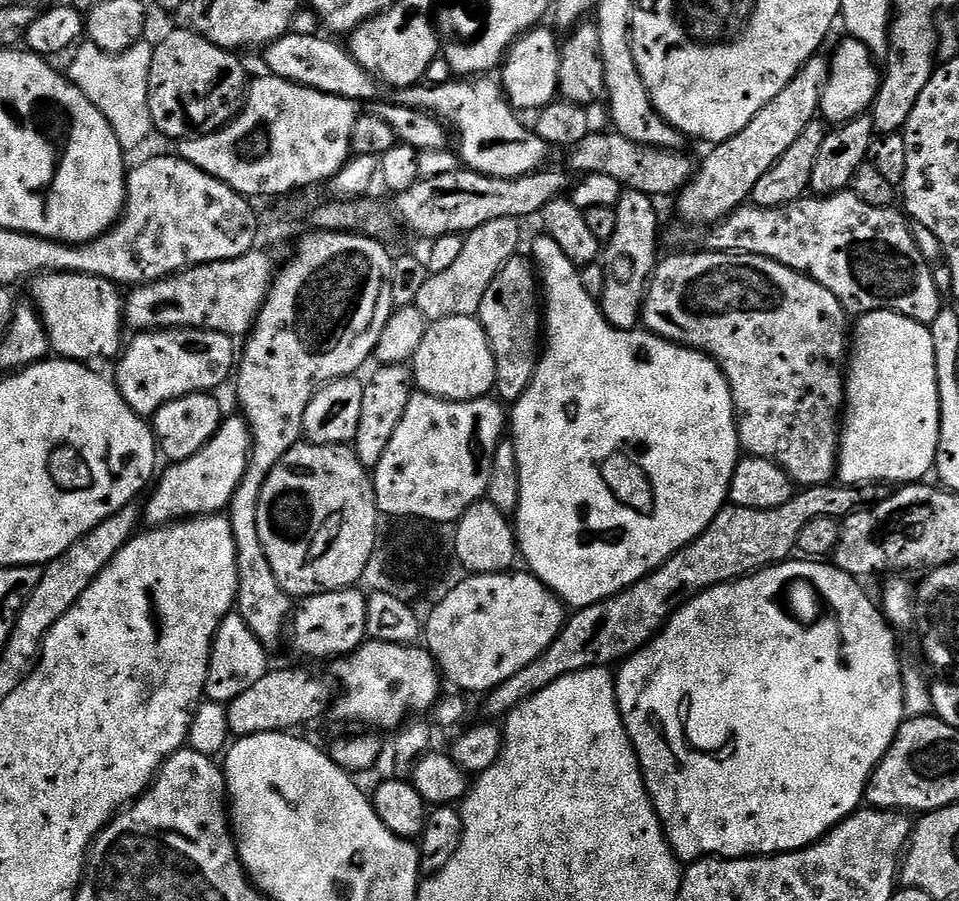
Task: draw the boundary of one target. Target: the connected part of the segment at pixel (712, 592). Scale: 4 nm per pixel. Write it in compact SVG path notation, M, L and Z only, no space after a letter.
M789 558L783 564L769 564L766 568L759 568L756 572L728 581L726 584L715 584L704 592L699 592L694 599L686 601L681 608L673 612L664 627L640 648L619 665L615 673L616 678L616 704L620 707L620 717L624 723L626 734L636 751L636 757L640 763L640 773L644 776L644 785L648 796L652 800L654 810L658 814L660 824L664 828L664 836L672 848L672 853L681 862L695 862L705 858L759 858L761 856L777 856L780 852L796 852L799 848L808 848L818 840L824 839L832 829L837 828L846 817L852 815L861 807L864 800L864 791L868 785L868 779L872 777L872 771L878 766L878 762L886 754L886 750L894 742L900 725L904 723L903 712L903 682L900 676L900 655L896 650L896 640L893 629L884 619L879 607L872 605L870 597L864 593L864 588L857 577L838 570L828 562L813 562L807 558Z

